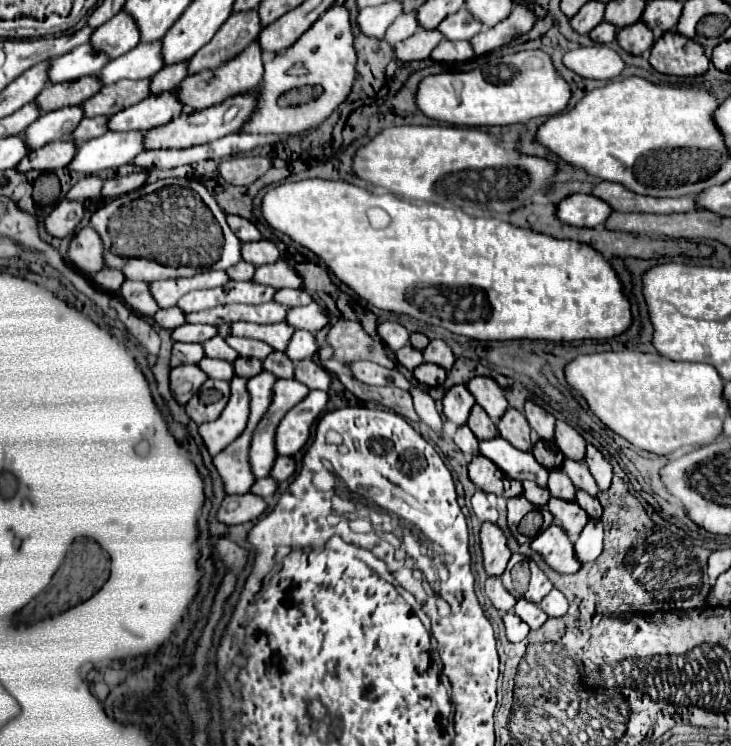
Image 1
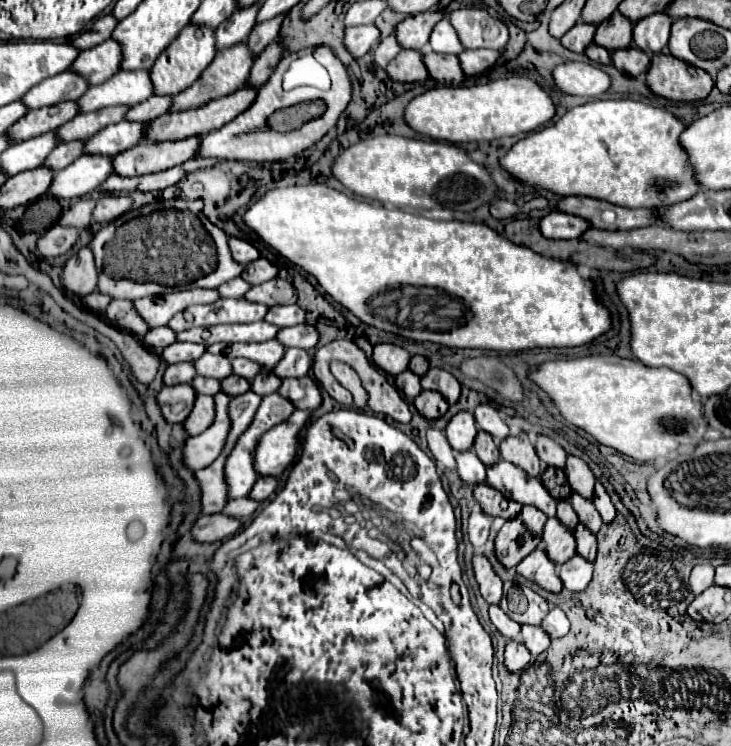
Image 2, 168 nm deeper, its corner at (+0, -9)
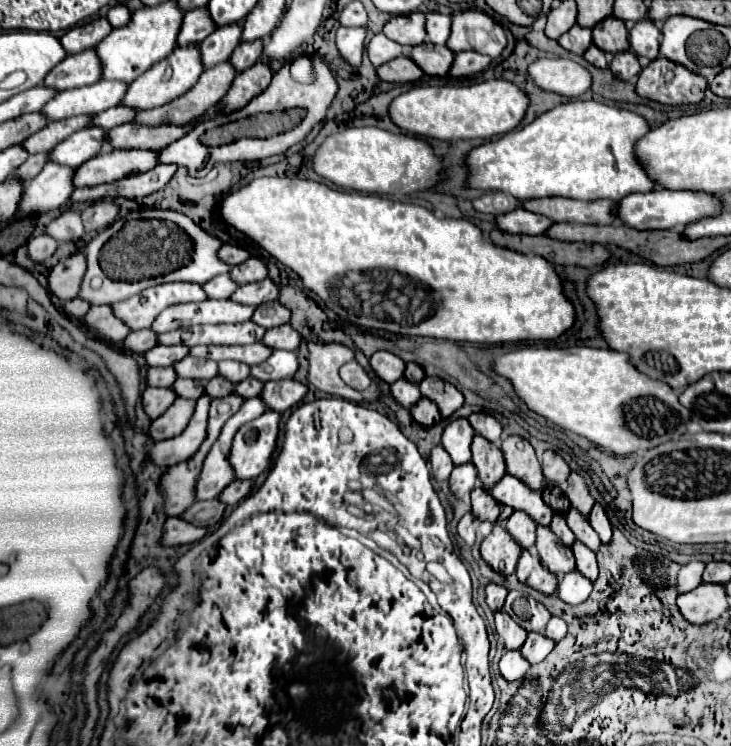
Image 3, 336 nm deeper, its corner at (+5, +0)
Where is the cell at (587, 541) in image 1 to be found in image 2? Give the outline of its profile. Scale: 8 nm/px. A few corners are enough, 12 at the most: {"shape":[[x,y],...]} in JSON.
{"shape":[[576,553],[560,567],[570,591],[584,591],[592,579],[594,561]]}

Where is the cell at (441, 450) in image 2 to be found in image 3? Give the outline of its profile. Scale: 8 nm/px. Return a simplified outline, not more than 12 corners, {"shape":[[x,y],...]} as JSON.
{"shape":[[435,446],[431,470],[437,482],[449,480],[453,462],[449,454]]}

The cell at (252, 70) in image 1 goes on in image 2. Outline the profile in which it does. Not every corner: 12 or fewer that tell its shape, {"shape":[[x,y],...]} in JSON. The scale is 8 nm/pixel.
{"shape":[[242,85],[232,95],[150,123],[148,139],[178,141],[230,123],[256,99]]}

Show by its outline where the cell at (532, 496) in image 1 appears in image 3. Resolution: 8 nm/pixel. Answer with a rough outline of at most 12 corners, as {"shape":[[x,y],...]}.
{"shape":[[513,512],[505,530],[525,550],[535,544],[533,518]]}

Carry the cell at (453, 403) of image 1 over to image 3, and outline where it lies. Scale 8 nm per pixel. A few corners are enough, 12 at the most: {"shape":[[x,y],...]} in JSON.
{"shape":[[465,418],[445,426],[441,446],[455,466],[471,462],[473,428]]}

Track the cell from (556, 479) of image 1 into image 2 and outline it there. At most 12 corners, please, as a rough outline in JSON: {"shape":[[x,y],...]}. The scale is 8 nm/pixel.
{"shape":[[558,501],[556,517],[566,527],[578,525],[578,515],[570,501]]}

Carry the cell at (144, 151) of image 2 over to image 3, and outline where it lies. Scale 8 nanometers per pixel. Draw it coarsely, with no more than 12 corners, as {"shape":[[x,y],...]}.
{"shape":[[111,150],[79,166],[73,186],[99,186],[157,164],[151,150]]}

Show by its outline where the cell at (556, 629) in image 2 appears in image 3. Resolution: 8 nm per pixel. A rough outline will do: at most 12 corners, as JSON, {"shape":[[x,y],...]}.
{"shape":[[551,618],[545,636],[559,642],[567,634],[561,618]]}

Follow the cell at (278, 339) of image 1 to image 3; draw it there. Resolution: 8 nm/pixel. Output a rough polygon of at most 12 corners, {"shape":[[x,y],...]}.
{"shape":[[211,346],[207,358],[235,360],[247,366],[265,362],[271,350],[253,346]]}

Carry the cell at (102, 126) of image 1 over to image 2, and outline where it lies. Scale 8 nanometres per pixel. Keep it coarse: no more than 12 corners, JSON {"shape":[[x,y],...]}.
{"shape":[[86,141],[60,143],[46,167],[60,171],[84,153]]}

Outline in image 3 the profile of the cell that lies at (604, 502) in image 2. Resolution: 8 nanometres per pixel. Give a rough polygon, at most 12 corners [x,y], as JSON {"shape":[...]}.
{"shape":[[601,504],[593,506],[589,524],[603,544],[611,542],[611,526]]}

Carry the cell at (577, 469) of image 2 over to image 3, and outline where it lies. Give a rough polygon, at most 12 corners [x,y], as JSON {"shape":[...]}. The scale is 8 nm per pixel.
{"shape":[[579,474],[569,476],[565,496],[589,518],[595,500]]}

